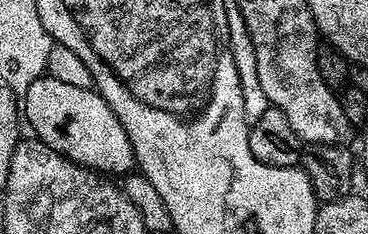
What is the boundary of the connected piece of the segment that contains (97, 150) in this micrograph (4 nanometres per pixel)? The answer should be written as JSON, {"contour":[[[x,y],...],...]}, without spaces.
{"contour":[[[40,76],[26,88],[24,117],[30,120],[37,140],[85,169],[92,169],[99,175],[126,175],[135,168],[128,131],[124,131],[112,107],[108,107],[106,100],[94,89],[71,87],[55,77]]]}

